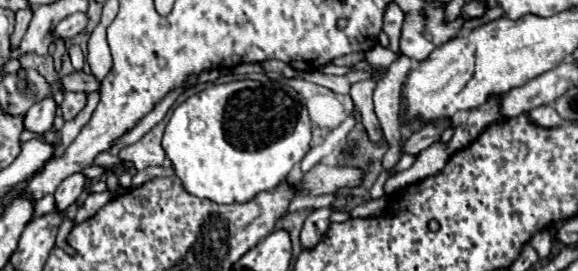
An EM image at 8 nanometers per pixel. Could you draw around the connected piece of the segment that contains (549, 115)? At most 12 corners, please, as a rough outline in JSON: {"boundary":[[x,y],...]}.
{"boundary":[[552,105],[528,111],[530,119],[540,127],[562,125]]}

